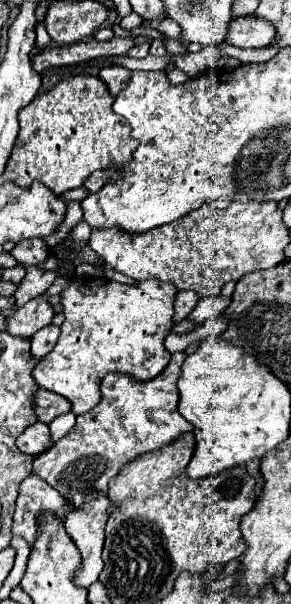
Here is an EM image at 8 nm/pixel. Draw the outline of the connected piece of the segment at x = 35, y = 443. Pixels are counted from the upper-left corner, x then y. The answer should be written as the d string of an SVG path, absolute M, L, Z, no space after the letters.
M34 423L30 425L18 439L16 439L16 445L22 453L28 453L28 455L38 455L46 449L52 447L52 437L50 437L50 429L46 423Z

